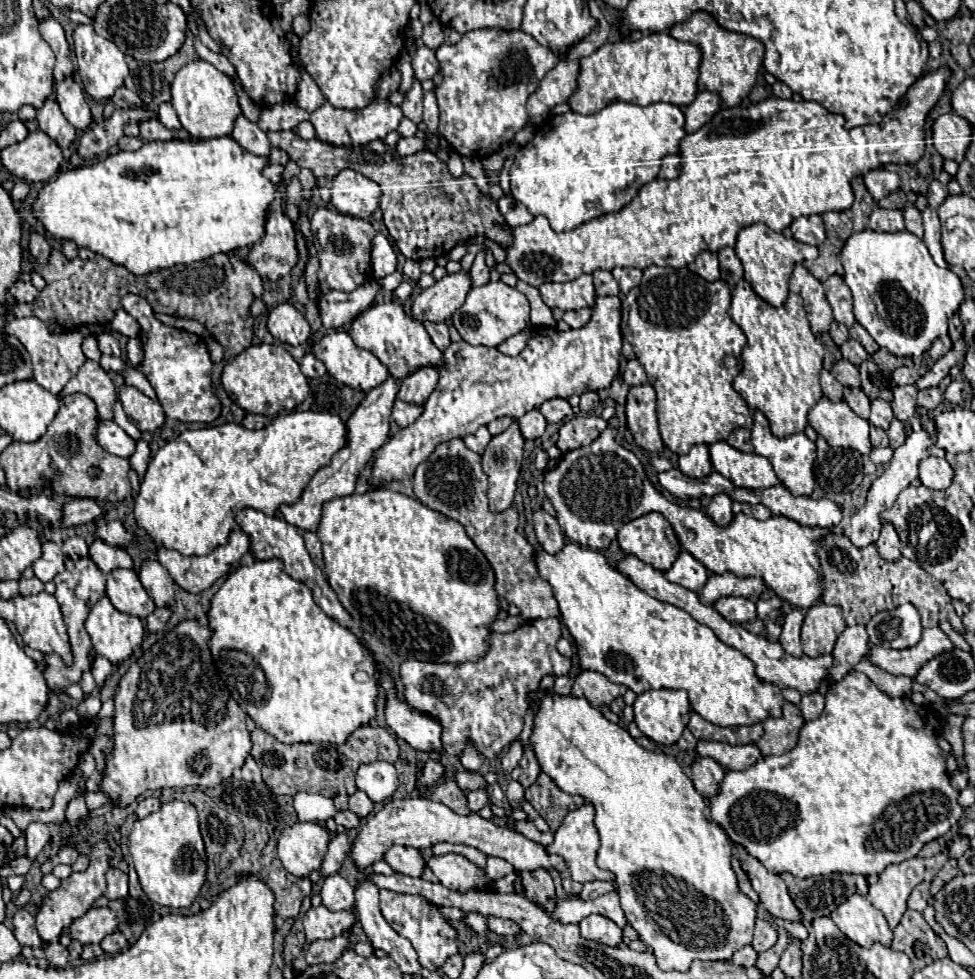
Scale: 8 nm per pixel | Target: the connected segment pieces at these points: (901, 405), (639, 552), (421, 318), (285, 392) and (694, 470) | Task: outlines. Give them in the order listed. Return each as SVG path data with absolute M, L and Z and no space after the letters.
M898 386L894 388L894 400L892 400L892 410L894 416L902 422L914 416L916 412L916 386Z
M648 512L624 524L618 532L618 542L626 554L636 556L662 572L674 564L680 552L678 538L660 512Z
M466 272L448 274L442 280L438 280L432 288L422 290L414 298L408 316L422 324L450 320L452 314L464 304L468 290L470 276Z
M254 344L232 358L222 372L222 386L230 400L246 412L276 418L282 412L294 410L308 396L308 378L300 372L298 362L280 344Z
M700 444L700 446L692 446L688 454L682 454L678 458L678 468L682 474L688 474L692 478L704 478L712 472L712 464L710 464L710 456L708 456L708 446Z

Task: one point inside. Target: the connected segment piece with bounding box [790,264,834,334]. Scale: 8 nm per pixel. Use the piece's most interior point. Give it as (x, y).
(802, 282)

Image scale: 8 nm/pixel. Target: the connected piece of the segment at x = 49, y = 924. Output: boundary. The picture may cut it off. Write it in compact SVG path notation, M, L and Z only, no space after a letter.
M100 840L96 844L90 846L90 864L84 872L72 872L68 878L62 880L58 890L52 890L46 894L46 898L42 900L42 906L36 914L36 928L40 938L48 944L48 942L56 942L60 938L60 934L72 924L72 920L80 918L82 914L88 912L88 908L94 904L96 898L100 898L106 890L106 880L104 874L110 868L110 856L114 856L114 850L110 848L110 844L106 840Z

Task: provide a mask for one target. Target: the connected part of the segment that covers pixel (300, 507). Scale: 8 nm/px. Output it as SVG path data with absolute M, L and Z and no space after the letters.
M388 378L384 384L372 388L364 402L358 406L358 410L352 414L352 418L346 422L348 426L348 442L344 444L344 448L340 448L330 466L320 468L312 480L308 482L306 490L302 492L300 500L296 504L284 504L280 506L280 514L286 522L290 522L292 526L300 528L300 530L308 530L308 532L316 532L318 524L320 524L320 516L322 516L322 504L334 498L344 498L354 494L354 486L356 480L360 476L360 470L364 470L364 466L370 462L374 450L378 450L386 440L388 440L388 430L390 430L390 412L392 412L392 404L396 400L396 392L398 392L398 380Z

